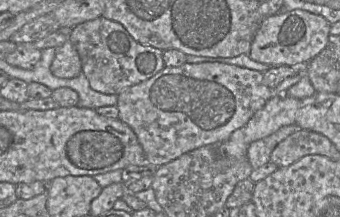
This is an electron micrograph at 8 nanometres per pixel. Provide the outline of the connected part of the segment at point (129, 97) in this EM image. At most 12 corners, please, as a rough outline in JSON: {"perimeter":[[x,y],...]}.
{"perimeter":[[165,66],[117,95],[146,162],[220,144],[274,96],[261,72]]}

